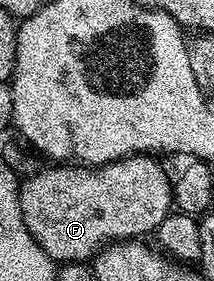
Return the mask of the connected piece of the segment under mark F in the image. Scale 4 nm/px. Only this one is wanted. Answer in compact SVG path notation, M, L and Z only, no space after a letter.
M140 153L132 155L125 159L119 159L115 163L105 163L102 167L93 167L90 165L43 165L39 170L31 172L20 182L19 185L19 201L21 203L21 213L25 221L25 229L33 237L33 241L37 241L37 245L41 245L41 249L45 249L45 253L49 258L54 259L56 264L65 263L87 263L94 260L95 256L107 246L108 243L117 243L120 239L137 239L147 237L154 233L161 225L161 221L165 221L165 217L172 214L173 211L173 179L167 176L167 171L158 163L156 156L151 153Z

